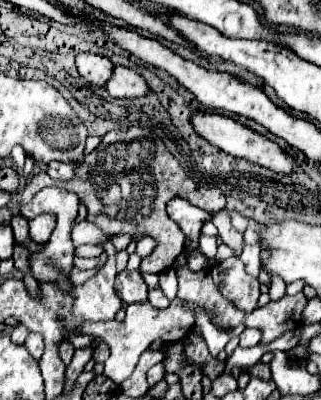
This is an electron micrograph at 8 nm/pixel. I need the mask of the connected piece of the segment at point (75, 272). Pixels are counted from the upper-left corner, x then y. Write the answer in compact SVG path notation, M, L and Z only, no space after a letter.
M72 268L70 278L72 278L72 282L74 282L76 286L80 286L80 284L84 284L88 278L92 278L98 270L100 270L100 268L94 268L94 270L78 270L78 268Z

